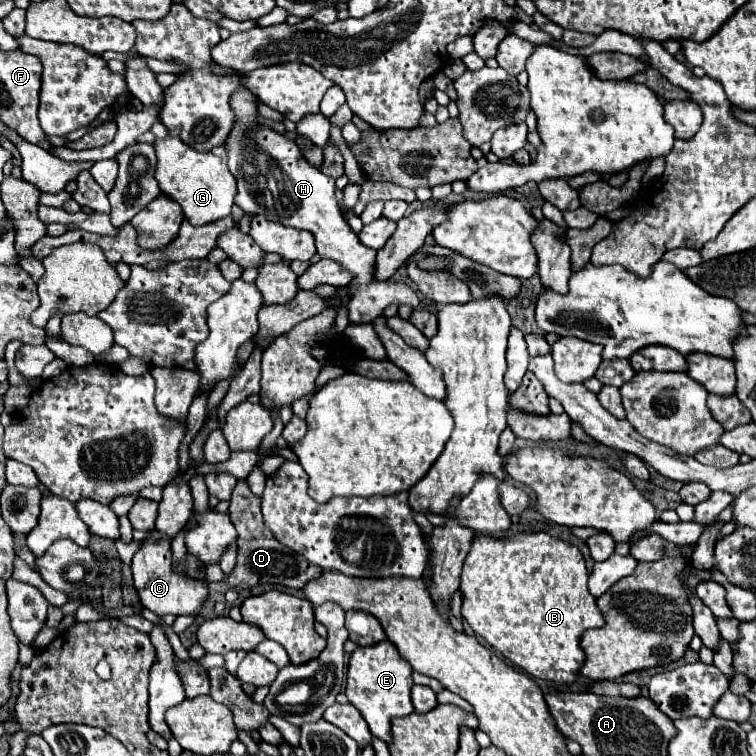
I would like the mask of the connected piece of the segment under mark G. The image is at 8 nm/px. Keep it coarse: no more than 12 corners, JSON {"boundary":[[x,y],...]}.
{"boundary":[[155,141],[155,179],[191,225],[231,213],[225,147]]}

